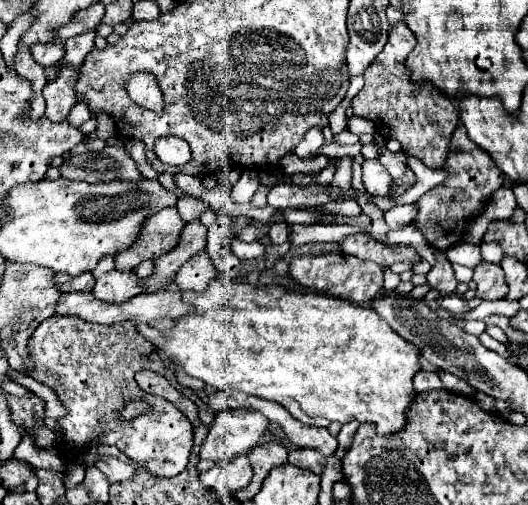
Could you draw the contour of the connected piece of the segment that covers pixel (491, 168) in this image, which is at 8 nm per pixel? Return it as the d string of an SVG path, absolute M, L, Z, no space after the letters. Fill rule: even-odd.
M461 123L453 131L451 149L449 149L447 159L445 159L441 169L447 171L447 181L443 185L433 187L431 191L427 191L415 203L417 205L417 217L409 223L411 227L419 229L423 233L427 245L437 249L437 251L449 249L465 237L469 219L483 215L489 195L493 195L493 191L499 189L505 181L505 175L499 171L495 161L491 161L487 151L483 151L481 147L477 147L469 139L469 135Z

